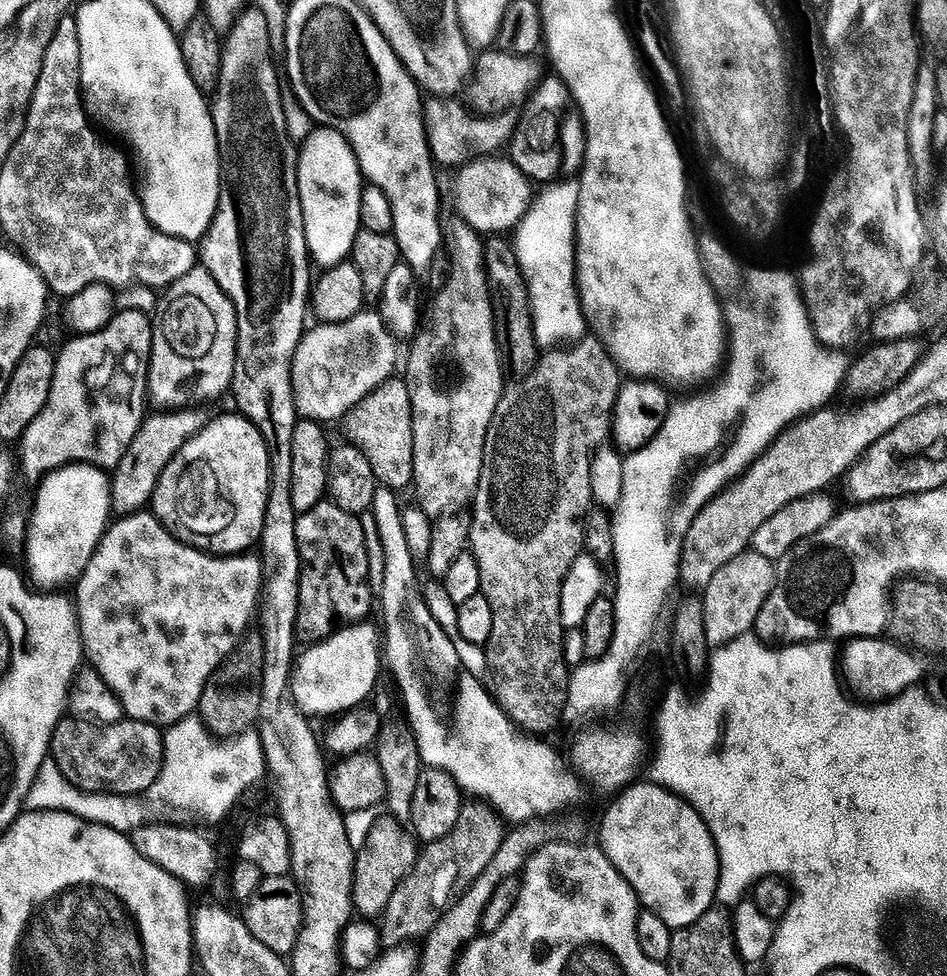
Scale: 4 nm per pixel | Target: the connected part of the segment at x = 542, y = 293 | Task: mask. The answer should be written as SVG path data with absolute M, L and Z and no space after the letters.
M568 178L541 192L544 193L537 195L531 210L515 231L518 262L516 258L515 261L528 288L534 333L539 345L550 350L558 340L572 340L586 330L575 271L576 210L580 207L581 184L579 179Z

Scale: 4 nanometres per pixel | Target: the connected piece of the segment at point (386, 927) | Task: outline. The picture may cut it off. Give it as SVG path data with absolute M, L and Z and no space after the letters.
M465 803L461 807L458 822L454 822L454 830L446 834L446 838L423 845L416 865L400 883L398 890L394 890L394 898L390 898L382 920L382 940L388 948L398 948L415 941L415 936L423 937L430 932L445 909L453 903L458 889L473 884L482 870L490 866L494 854L498 854L506 835L504 817L489 803L470 803L474 804Z

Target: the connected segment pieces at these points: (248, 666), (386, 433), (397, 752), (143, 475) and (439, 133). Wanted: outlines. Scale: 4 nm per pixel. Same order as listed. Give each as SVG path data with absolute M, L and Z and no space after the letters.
M260 634L245 635L220 669L208 679L200 699L198 715L217 737L227 738L249 731L259 718L262 702L264 640Z
M391 378L347 413L342 421L344 434L353 447L365 455L377 481L384 482L390 470L410 472L413 468L412 399L408 383Z
M379 683L374 694L374 706L377 714L382 718L382 726L379 725L376 739L376 755L383 770L383 776L387 782L387 794L385 805L389 815L399 820L409 819L412 815L414 791L417 790L418 778L422 771L420 754L415 744L414 736L400 709L400 700L395 689L385 683Z
M203 406L194 409L181 409L173 412L162 412L141 423L141 427L130 450L123 456L122 462L113 471L112 510L119 517L135 515L145 509L152 500L153 492L169 462L180 452L185 442L194 437L213 419L211 407Z
M432 96L422 106L429 148L437 165L458 168L466 164L469 158L491 157L511 143L514 135L508 132L508 124L492 124L487 116L476 115L467 108L468 113L465 106L456 99L452 96Z

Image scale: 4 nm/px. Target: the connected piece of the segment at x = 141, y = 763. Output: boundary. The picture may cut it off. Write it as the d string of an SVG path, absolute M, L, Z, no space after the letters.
M64 718L53 732L50 758L75 788L82 788L85 792L111 794L116 798L136 796L139 792L151 793L164 765L164 732L157 725L143 724L131 718L103 726L79 718Z

